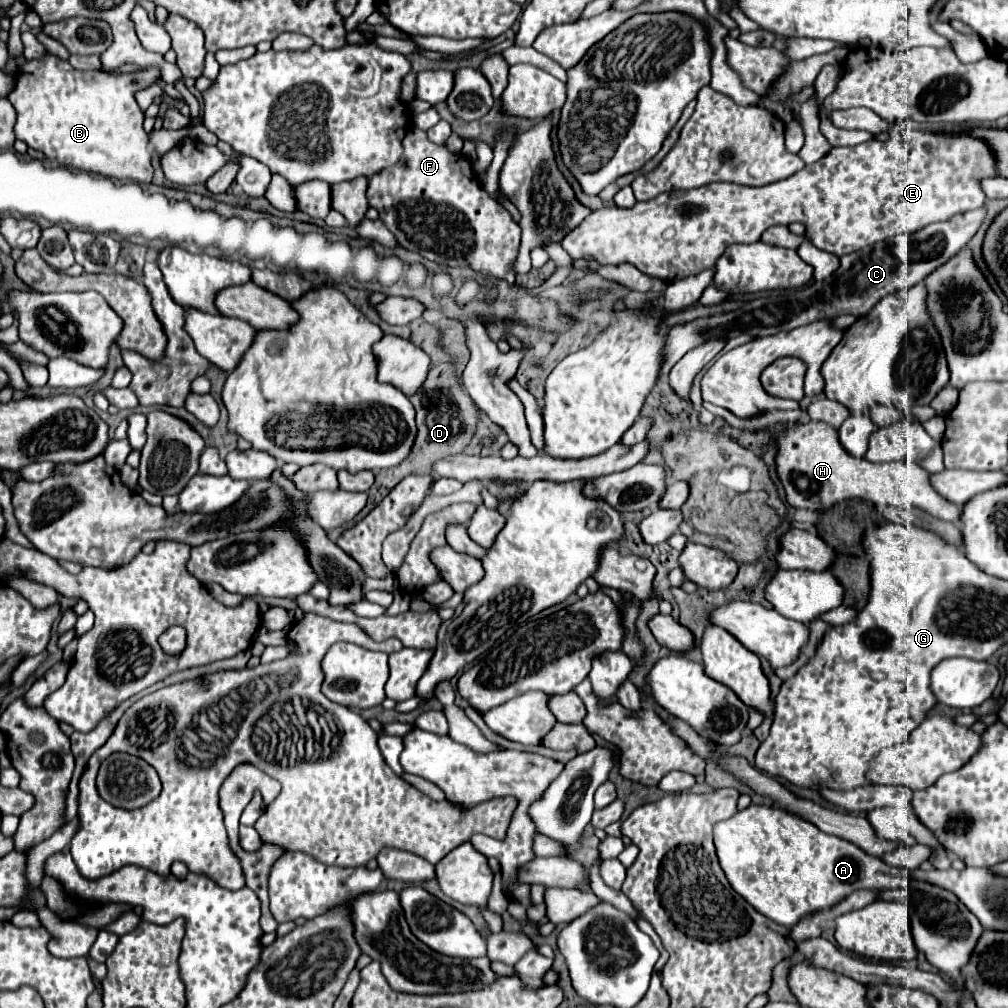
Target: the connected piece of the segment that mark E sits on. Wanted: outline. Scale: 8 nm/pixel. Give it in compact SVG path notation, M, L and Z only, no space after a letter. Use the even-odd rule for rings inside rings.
M906 128L900 134L890 136L886 142L872 138L858 146L832 148L822 160L808 164L802 172L774 184L754 188L732 182L714 182L694 190L672 190L670 194L660 194L650 202L636 202L636 206L626 210L604 206L584 218L580 226L562 238L560 244L572 260L592 256L602 266L630 262L640 272L664 282L676 282L690 274L714 268L716 260L730 244L758 242L762 232L776 224L788 226L792 222L800 222L806 226L806 238L816 248L842 256L890 236L912 234L928 224L950 220L954 214L980 208L986 200L980 182L994 176L1000 176L998 162L986 140L964 132L924 132Z

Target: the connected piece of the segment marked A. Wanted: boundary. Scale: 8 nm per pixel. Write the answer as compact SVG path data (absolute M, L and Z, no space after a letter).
M750 804L748 808L736 812L732 818L718 822L714 826L714 846L730 886L760 914L782 926L794 926L802 916L824 910L854 890L908 889L911 883L908 869L888 866L880 858L872 858L860 850L856 844L834 834L826 834L812 822L778 806Z

